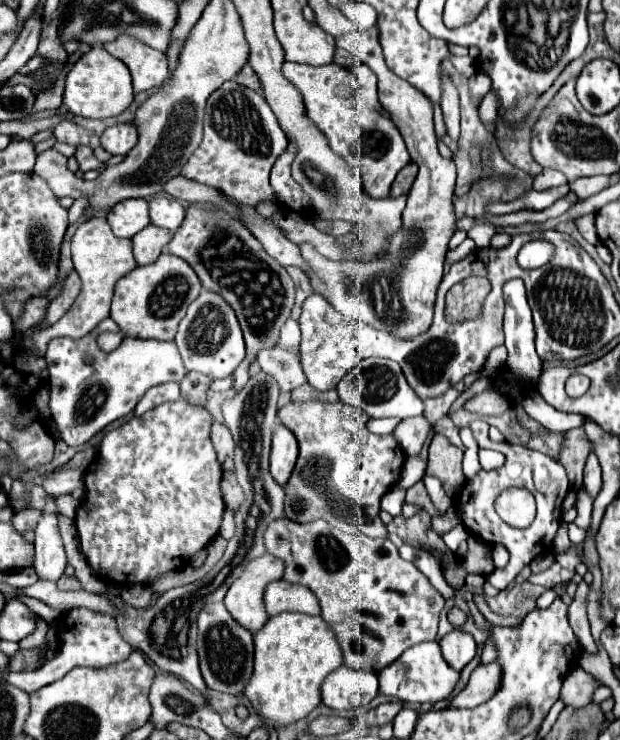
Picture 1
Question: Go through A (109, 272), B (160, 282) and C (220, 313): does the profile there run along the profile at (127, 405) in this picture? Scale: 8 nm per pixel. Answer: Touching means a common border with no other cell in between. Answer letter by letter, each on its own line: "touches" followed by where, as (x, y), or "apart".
A: touches (72, 337)
B: touches (123, 338)
C: touches (180, 356)

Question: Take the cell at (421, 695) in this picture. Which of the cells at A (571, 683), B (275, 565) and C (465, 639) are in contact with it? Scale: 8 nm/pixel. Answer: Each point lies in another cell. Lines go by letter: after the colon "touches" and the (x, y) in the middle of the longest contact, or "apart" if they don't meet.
A: apart
B: apart
C: touches (446, 660)

